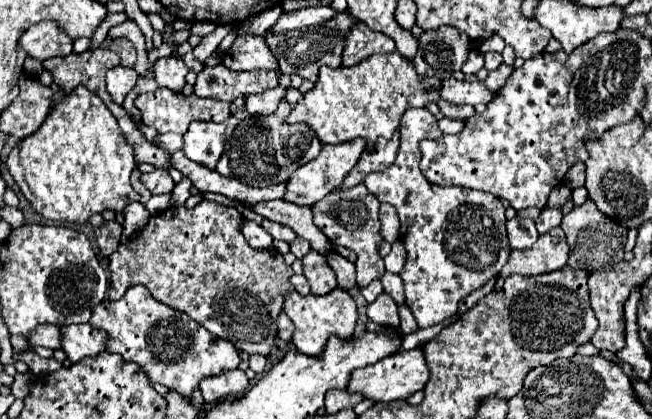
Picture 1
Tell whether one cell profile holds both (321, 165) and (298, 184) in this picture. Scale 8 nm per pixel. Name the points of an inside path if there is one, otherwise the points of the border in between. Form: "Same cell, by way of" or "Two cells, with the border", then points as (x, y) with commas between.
Same cell, by way of (305, 190)

